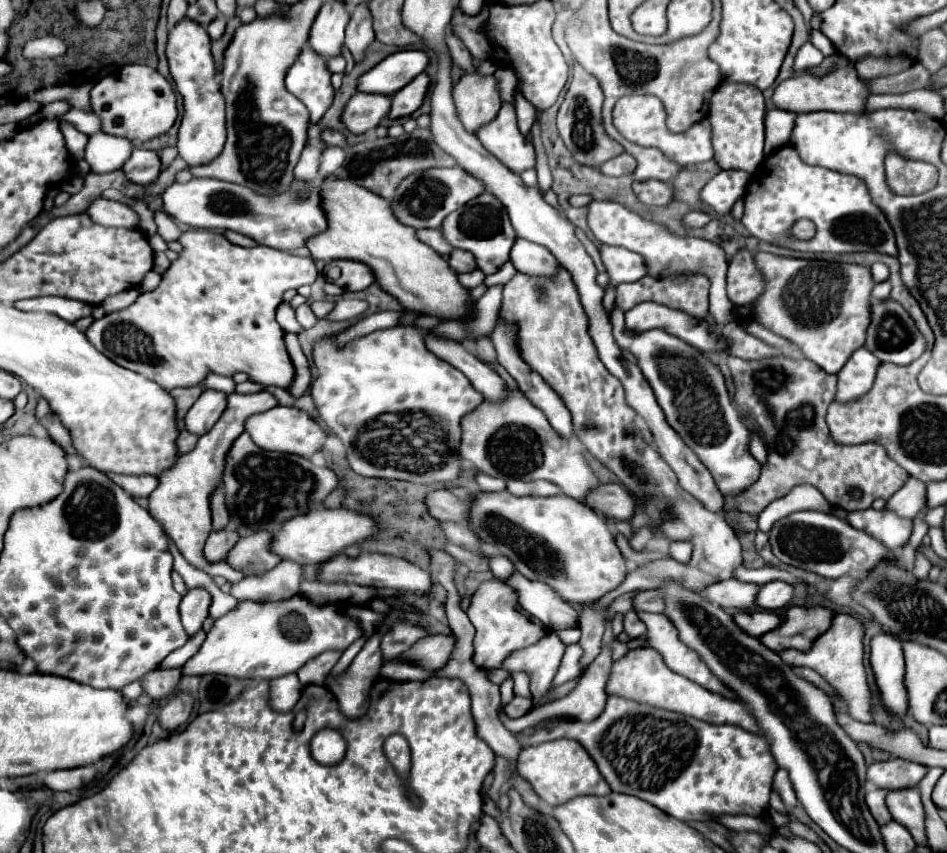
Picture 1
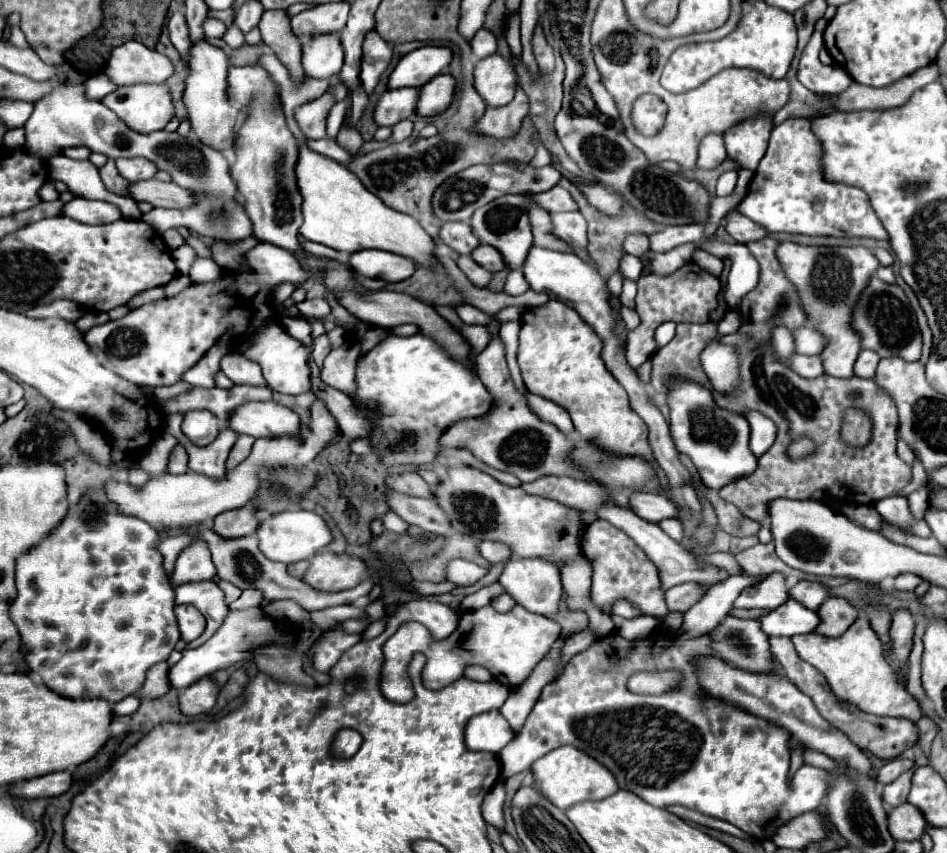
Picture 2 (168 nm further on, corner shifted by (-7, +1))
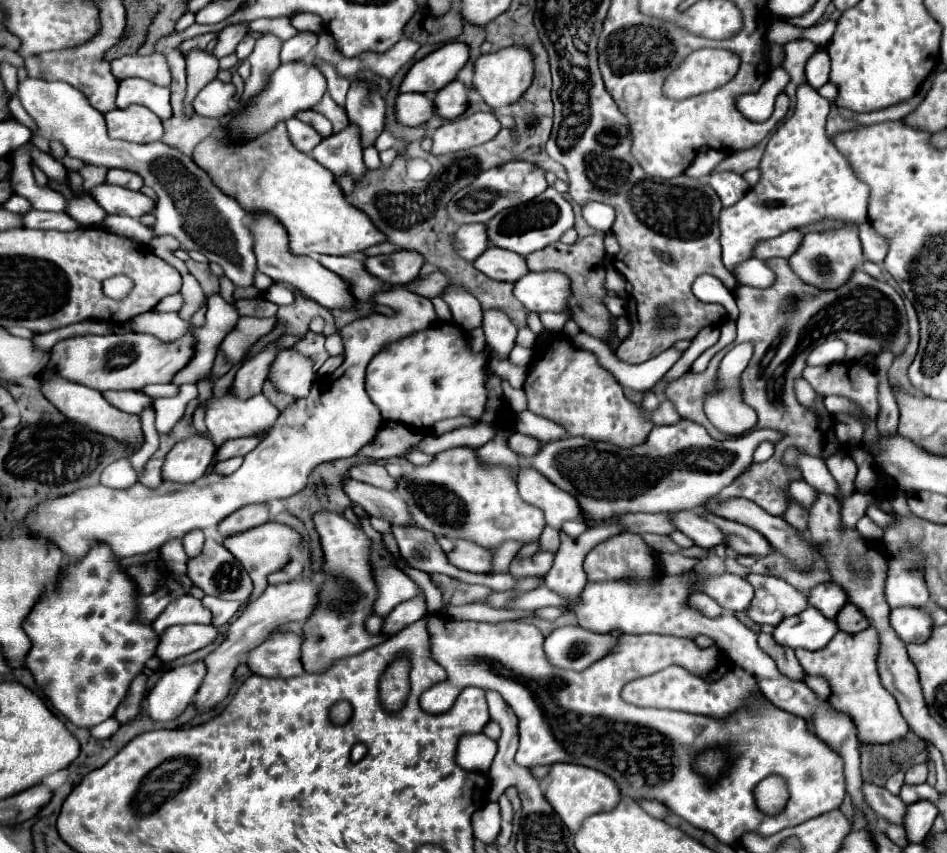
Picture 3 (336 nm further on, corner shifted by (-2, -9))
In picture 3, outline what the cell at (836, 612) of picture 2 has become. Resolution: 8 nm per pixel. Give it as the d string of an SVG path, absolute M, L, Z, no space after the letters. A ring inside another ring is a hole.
M852 603L844 605L844 609L838 613L836 621L838 621L840 631L844 631L844 633L860 633L866 627L870 627L868 619L860 613L858 607L852 607Z

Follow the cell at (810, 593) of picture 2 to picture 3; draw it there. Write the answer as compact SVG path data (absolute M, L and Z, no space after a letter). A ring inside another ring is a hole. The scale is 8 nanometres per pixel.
M830 581L814 587L808 595L808 601L812 607L822 611L824 617L834 619L838 611L844 607L844 603L848 601L848 595L844 595L844 591L840 591L840 587L836 587L836 583Z

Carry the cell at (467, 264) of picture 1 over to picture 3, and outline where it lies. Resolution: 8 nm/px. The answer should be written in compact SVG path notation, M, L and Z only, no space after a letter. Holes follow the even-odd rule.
M488 247L476 261L474 267L496 281L512 281L528 273L526 259L514 251L504 251L500 247Z

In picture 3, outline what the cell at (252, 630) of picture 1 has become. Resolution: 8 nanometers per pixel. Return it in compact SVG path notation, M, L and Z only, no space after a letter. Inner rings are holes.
M204 661L176 667L164 673L148 695L148 715L152 721L172 721L194 701L206 675Z

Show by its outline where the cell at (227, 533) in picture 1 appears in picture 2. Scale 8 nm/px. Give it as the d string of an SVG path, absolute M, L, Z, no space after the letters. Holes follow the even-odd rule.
M233 509L233 513L221 513L213 523L213 531L223 537L245 537L257 529L257 513L253 509Z

